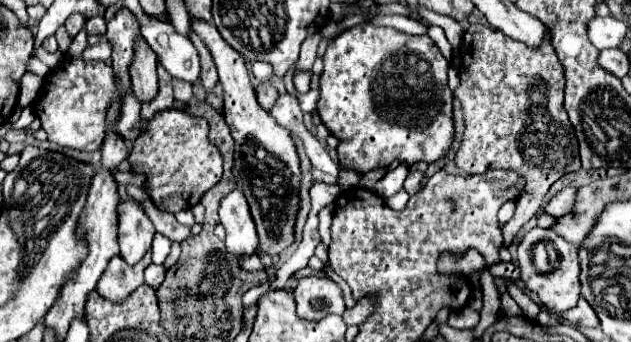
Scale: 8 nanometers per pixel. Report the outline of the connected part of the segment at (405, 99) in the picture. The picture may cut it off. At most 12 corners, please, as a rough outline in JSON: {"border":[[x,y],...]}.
{"border":[[370,23],[324,53],[340,167],[438,161],[448,61]]}

